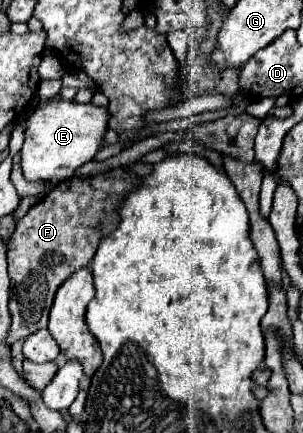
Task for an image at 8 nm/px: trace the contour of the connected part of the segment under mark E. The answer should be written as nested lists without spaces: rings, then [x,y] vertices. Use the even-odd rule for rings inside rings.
[[[52,98],[38,102],[28,116],[24,128],[24,144],[20,148],[20,166],[26,180],[66,180],[74,176],[76,168],[90,162],[100,148],[100,142],[108,130],[108,110],[94,104],[80,104],[76,100]]]

